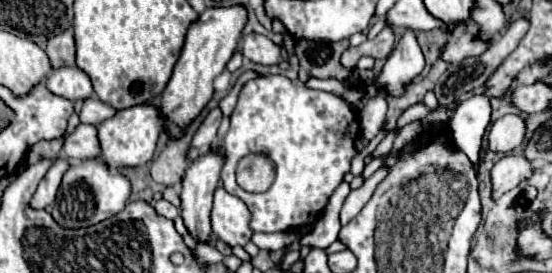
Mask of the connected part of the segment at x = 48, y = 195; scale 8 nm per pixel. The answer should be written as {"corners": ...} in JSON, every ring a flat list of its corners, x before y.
{"corners":[[63,154,57,156,53,166,47,170,43,180,39,182,37,192,33,194,33,200,31,200,33,208,47,208,49,204,53,204,53,200,57,196,57,188,61,184,61,176,65,174,65,168,69,168,69,166,71,164,67,162,67,158]]}

